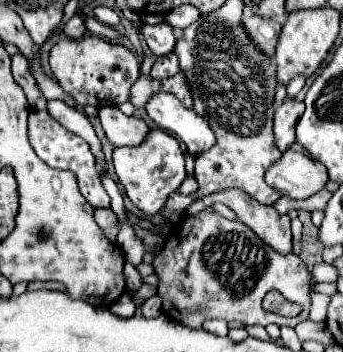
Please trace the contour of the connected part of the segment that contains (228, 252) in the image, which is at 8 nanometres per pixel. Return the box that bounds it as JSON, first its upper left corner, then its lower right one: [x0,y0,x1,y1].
[154,208,314,328]

